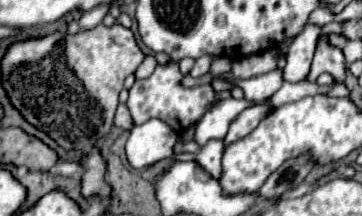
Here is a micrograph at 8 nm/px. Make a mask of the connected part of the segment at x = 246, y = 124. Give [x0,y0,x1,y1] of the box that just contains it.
[224,102,272,146]

